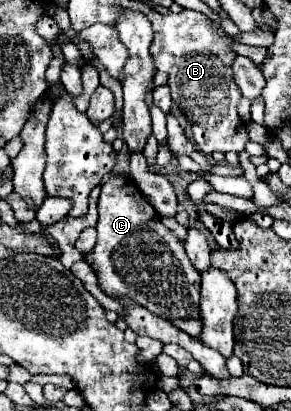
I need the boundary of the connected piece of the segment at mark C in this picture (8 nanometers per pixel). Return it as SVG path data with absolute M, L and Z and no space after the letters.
M116 176L102 184L96 230L96 246L84 254L84 262L96 272L100 290L110 298L138 302L186 334L200 338L200 272L194 270L190 258L186 258L184 242L160 222L158 212L142 198L130 178Z

